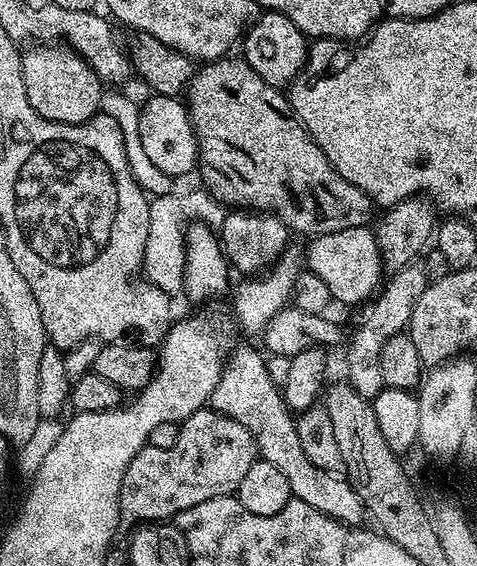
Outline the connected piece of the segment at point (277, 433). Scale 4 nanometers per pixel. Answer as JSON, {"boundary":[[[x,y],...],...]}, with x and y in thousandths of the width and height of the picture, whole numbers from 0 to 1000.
{"boundary":[[[501,615],[486,629],[482,624],[474,631],[468,659],[438,708],[440,719],[488,739],[488,746],[505,746],[505,753],[530,767],[541,804],[556,816],[572,816],[572,823],[581,823],[581,830],[606,845],[606,866],[616,882],[648,887],[648,894],[690,908],[721,929],[759,928],[753,924],[765,913],[761,882],[748,875],[736,850],[709,834],[673,830],[673,823],[656,823],[656,816],[639,809],[618,751],[621,737],[593,708],[587,680],[579,666],[577,671],[568,666],[551,638],[553,624],[537,615]]]}

